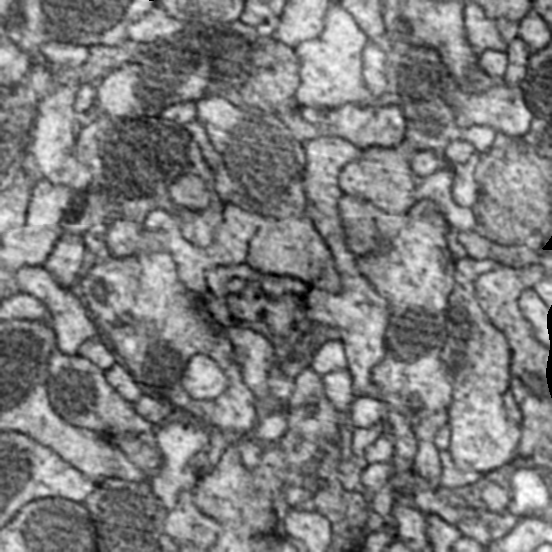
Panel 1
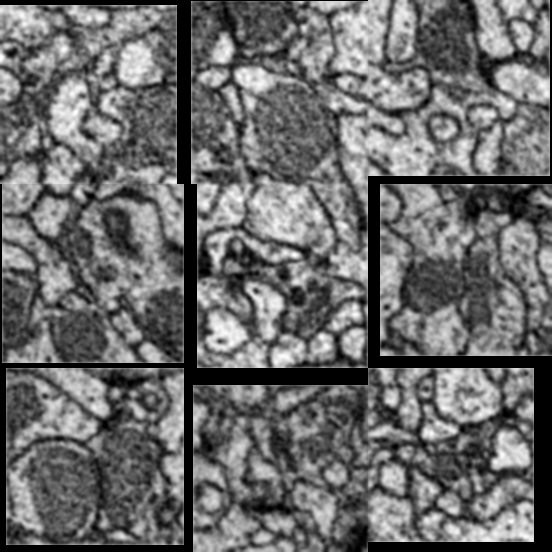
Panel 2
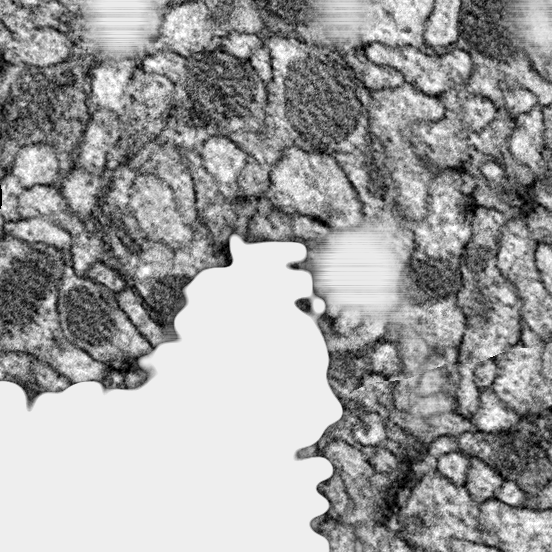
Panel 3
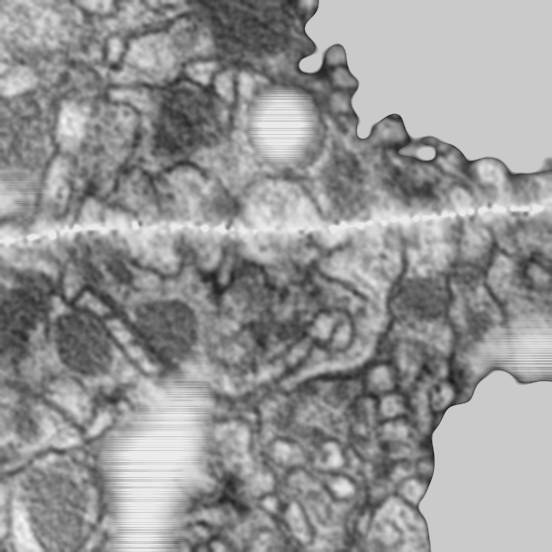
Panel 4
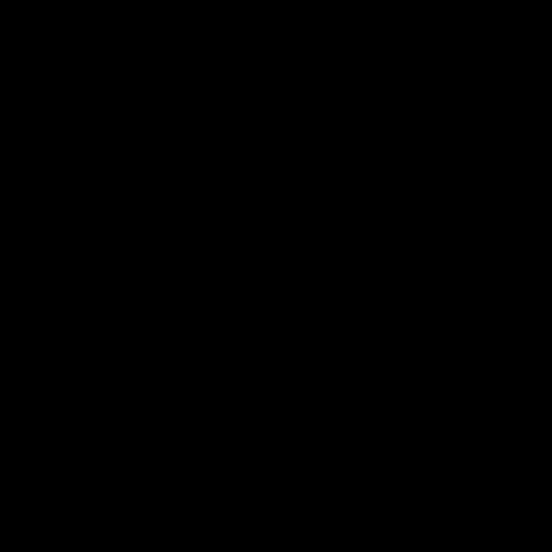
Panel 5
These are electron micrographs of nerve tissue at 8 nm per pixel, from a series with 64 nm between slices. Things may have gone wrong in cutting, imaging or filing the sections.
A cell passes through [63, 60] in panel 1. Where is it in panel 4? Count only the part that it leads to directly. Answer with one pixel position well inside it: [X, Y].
[92, 1]

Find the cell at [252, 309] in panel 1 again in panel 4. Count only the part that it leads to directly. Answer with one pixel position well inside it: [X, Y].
[281, 317]

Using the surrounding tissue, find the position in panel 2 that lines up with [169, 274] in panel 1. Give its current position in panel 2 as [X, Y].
[155, 230]

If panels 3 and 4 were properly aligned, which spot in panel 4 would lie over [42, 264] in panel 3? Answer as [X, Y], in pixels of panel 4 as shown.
[31, 294]

